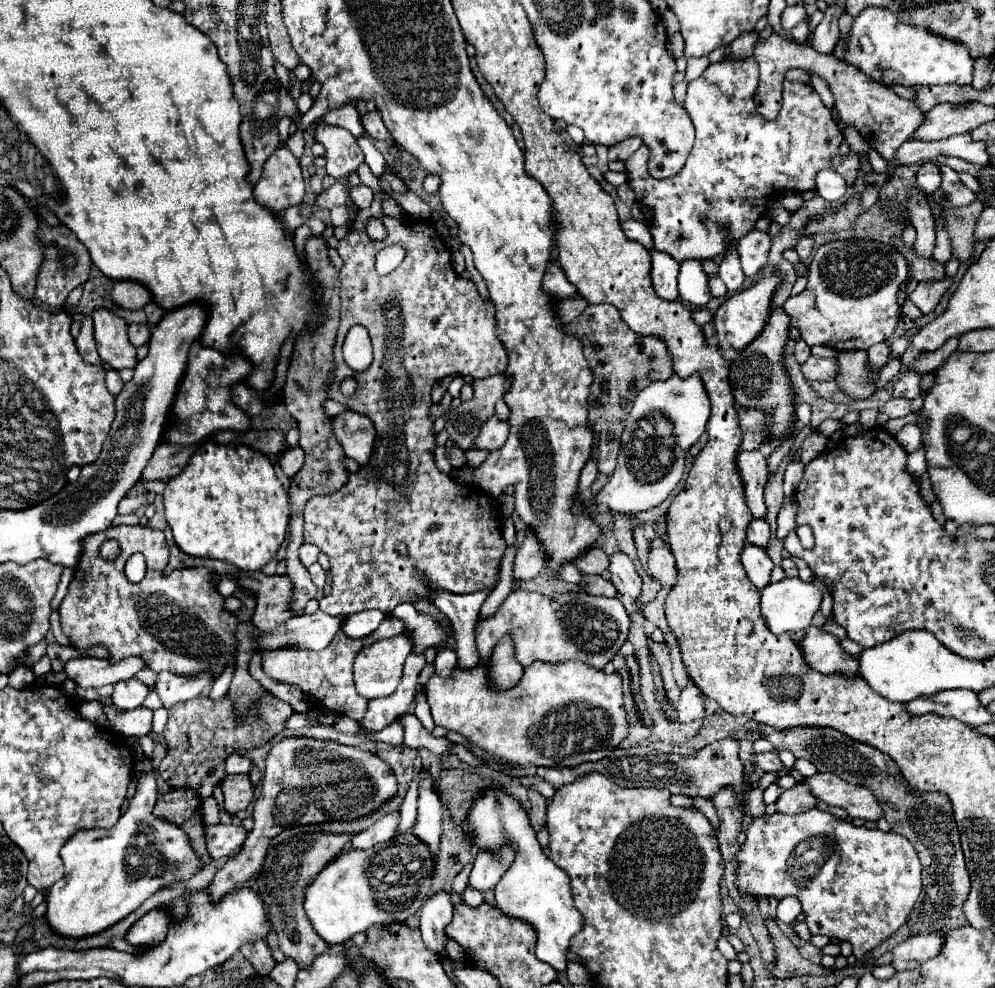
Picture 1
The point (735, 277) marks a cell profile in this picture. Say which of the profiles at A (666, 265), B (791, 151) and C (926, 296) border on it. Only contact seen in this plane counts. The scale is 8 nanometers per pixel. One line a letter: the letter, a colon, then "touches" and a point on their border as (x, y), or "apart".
A: apart
B: touches (726, 244)
C: apart

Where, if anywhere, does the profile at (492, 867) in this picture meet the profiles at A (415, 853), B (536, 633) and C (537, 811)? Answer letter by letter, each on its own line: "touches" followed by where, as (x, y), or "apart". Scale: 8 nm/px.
A: apart
B: apart
C: apart

